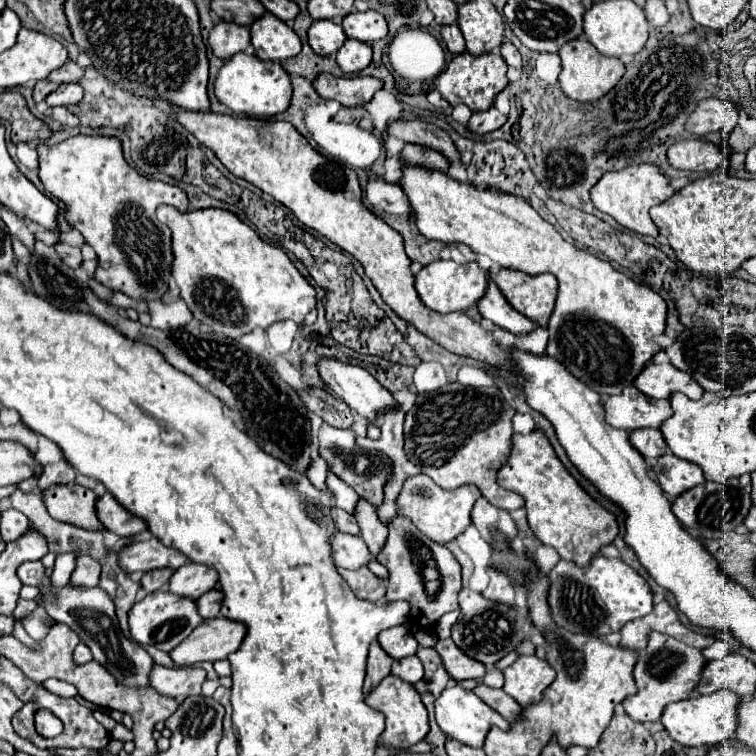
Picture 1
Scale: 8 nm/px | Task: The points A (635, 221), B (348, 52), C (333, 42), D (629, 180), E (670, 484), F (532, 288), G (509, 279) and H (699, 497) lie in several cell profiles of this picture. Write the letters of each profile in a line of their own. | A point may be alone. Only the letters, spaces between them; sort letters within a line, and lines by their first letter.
A D
B
C
E
F G
H

